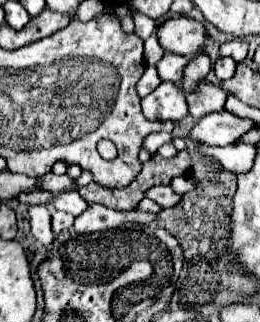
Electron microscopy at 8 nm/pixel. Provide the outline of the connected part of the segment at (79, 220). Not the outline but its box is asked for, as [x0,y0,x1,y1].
[74,205,154,233]

